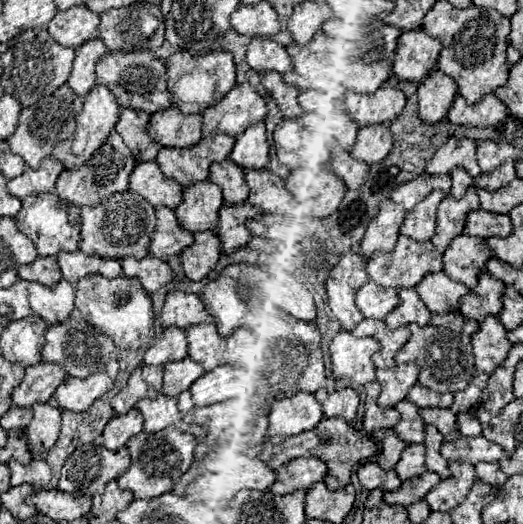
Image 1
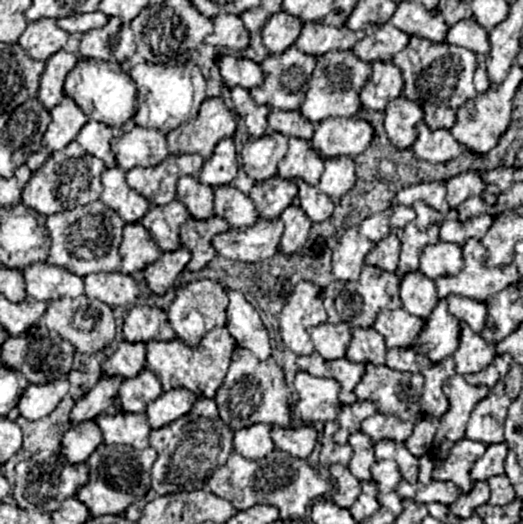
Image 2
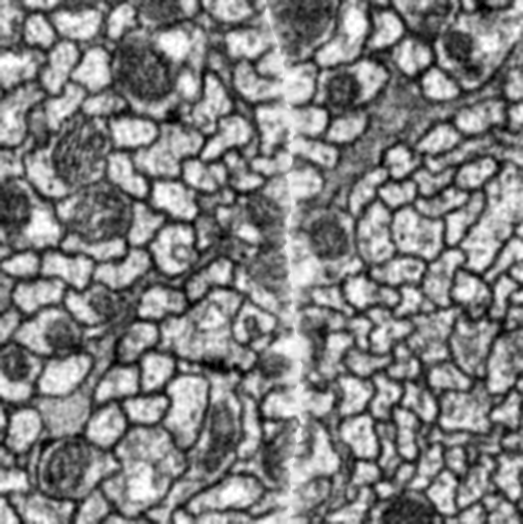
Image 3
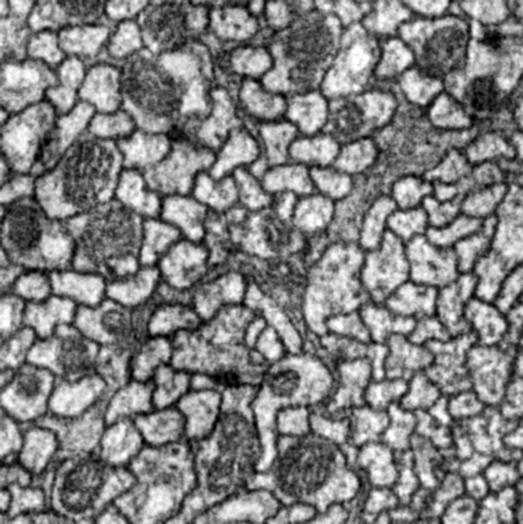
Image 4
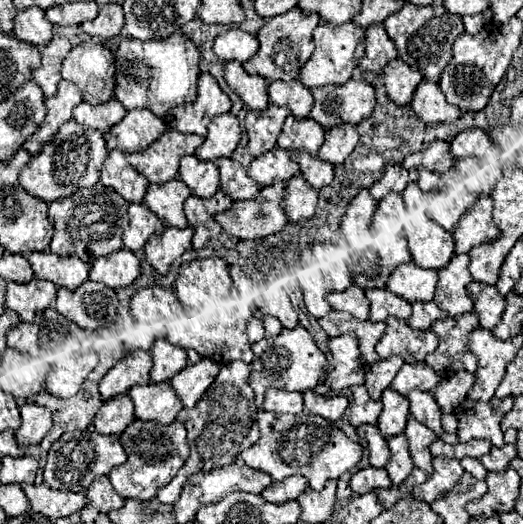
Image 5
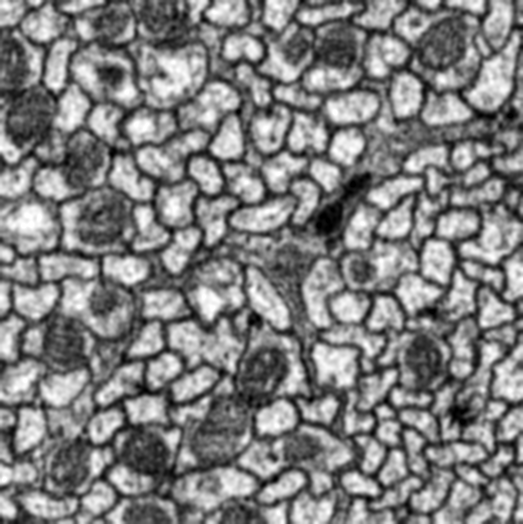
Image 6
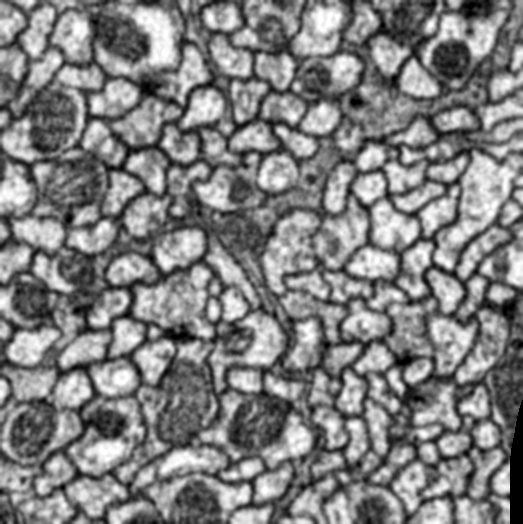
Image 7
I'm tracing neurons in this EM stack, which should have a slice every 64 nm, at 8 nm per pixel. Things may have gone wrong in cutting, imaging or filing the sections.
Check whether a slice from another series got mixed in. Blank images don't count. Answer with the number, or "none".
none

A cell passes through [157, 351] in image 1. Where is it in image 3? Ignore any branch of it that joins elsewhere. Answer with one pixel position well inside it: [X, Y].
[143, 336]

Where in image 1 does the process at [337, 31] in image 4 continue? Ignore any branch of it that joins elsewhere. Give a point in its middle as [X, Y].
[317, 65]

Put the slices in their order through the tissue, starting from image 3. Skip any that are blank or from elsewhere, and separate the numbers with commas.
3, 4, 7, 5, 2, 6, 1

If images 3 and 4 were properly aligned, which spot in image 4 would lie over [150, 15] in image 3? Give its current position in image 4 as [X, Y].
[156, 31]

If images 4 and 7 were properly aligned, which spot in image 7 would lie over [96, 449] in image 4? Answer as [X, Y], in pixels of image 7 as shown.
[48, 395]

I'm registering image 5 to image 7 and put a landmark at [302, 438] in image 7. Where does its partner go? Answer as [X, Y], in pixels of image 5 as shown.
[345, 455]

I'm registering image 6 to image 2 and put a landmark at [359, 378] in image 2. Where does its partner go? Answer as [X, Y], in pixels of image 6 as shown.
[379, 344]

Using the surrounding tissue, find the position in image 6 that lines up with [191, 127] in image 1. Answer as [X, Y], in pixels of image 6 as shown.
[167, 123]

